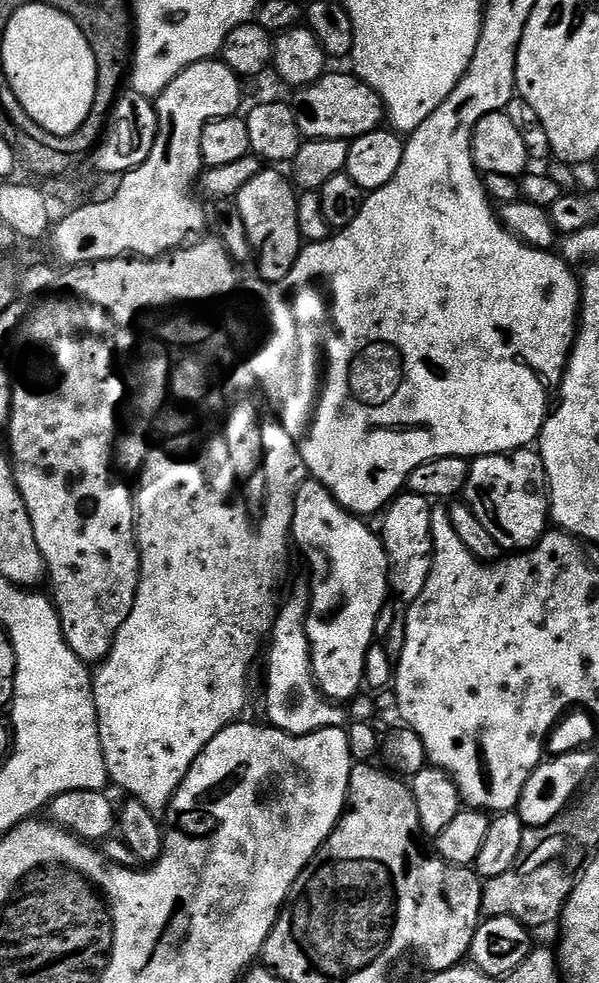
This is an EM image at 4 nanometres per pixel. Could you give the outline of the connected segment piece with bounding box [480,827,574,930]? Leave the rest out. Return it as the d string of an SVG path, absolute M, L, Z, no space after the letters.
M525 827L520 859L506 870L506 874L498 874L498 878L484 884L480 911L485 917L509 916L522 922L529 930L540 928L543 924L555 925L559 921L574 880L556 864L536 864L536 851L543 846L548 834L548 828Z

